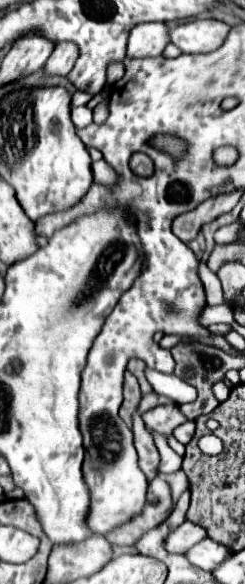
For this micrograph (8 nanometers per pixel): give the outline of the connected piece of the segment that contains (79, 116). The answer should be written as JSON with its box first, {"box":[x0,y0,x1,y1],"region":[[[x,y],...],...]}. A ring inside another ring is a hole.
{"box":[72,107,92,129],"region":[[[72,107],[72,121],[74,121],[76,129],[86,127],[88,123],[92,123],[92,109],[88,109],[88,107]]]}

